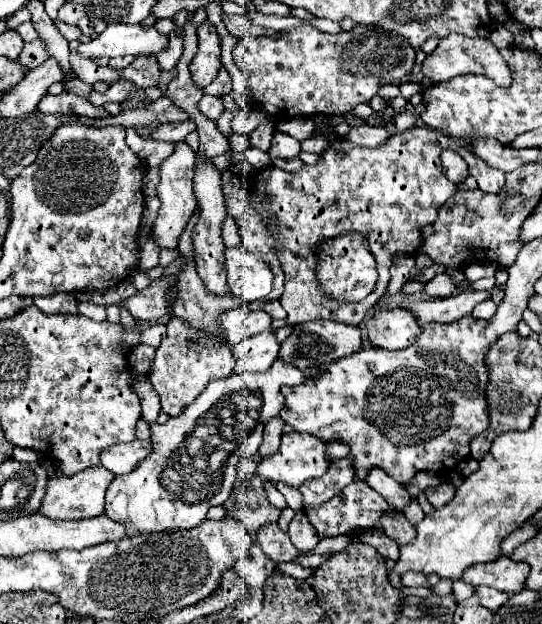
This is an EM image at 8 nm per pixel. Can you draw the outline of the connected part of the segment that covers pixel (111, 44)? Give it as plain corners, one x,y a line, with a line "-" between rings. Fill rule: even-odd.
115,22
105,28
95,40
81,44
77,52
85,58
115,58
127,54
159,54
167,48
169,36
159,34
155,26

